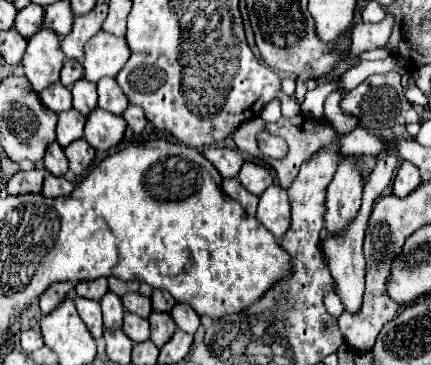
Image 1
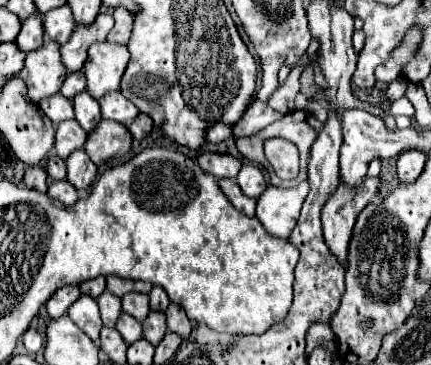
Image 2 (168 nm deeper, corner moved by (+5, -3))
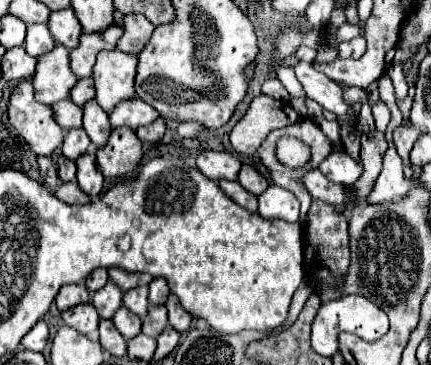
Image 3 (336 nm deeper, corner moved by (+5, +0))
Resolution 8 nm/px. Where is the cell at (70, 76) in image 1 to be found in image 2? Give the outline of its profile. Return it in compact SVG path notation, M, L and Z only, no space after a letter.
M77 71L77 73L71 73L67 79L65 79L65 83L63 83L63 87L61 87L61 93L67 97L67 99L73 99L77 93L81 93L83 89L85 89L85 75L83 75L83 71Z

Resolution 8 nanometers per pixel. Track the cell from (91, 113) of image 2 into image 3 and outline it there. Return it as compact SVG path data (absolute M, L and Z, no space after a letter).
M89 100L83 106L83 128L95 146L103 146L109 138L111 124L109 124L107 112L103 108L99 108L99 104L95 100Z

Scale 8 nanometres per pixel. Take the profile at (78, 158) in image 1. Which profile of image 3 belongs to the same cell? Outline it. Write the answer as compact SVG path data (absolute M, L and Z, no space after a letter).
M91 152L79 156L75 160L77 164L77 184L79 188L89 196L99 196L103 188L103 174L99 172L99 166L95 164L95 156Z

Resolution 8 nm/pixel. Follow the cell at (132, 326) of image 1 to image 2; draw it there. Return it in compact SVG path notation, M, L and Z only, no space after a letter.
M121 313L121 317L117 319L117 327L115 329L121 333L121 337L125 339L127 345L131 345L131 343L135 343L137 339L143 337L141 323L135 317L127 315L127 313Z

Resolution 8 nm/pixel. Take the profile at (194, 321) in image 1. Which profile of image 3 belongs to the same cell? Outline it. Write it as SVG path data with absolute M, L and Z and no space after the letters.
M169 294L165 306L167 306L167 310L169 310L169 324L171 324L177 332L185 332L185 330L189 330L191 316L183 310L183 306L179 304L179 300L177 300L175 294Z

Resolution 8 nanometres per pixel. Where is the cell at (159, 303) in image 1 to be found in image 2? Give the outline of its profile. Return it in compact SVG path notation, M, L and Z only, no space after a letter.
M153 287L151 293L149 293L149 297L151 297L151 309L153 309L153 311L165 311L165 309L167 309L169 297L167 297L167 293L163 291L163 287Z

